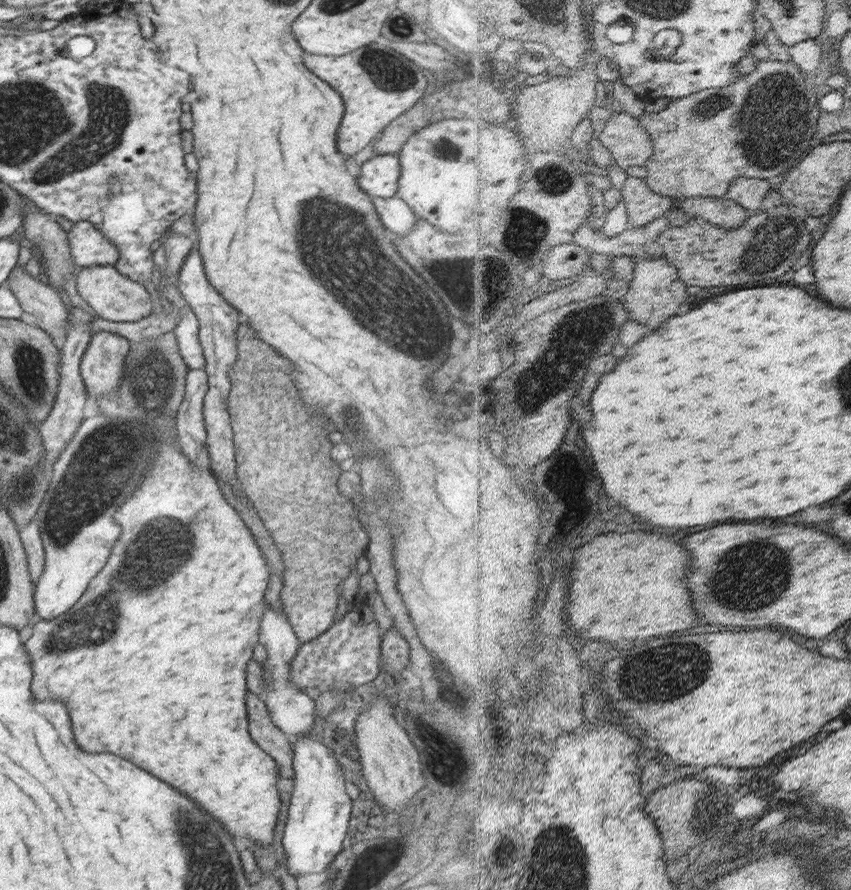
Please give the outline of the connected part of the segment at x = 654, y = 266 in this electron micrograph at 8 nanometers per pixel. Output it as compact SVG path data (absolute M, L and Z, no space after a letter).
M634 256L636 261L636 274L628 293L624 296L625 305L631 310L632 318L648 324L652 330L660 328L670 316L678 314L682 304L686 302L688 286L682 282L679 268L672 264L665 256L643 257Z

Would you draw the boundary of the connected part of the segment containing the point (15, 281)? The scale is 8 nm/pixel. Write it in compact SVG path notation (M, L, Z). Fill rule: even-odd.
M24 266L13 268L6 283L18 299L23 312L28 312L38 319L38 326L50 336L54 346L60 351L67 336L66 320L68 311L58 291L44 280L33 279L25 273Z

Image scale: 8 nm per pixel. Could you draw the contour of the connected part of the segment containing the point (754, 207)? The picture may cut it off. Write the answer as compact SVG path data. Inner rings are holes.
M740 177L732 183L728 195L755 215L763 211L764 199L773 193L768 179Z

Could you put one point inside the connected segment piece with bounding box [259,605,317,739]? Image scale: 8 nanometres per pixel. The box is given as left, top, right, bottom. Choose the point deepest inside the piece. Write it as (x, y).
(293, 712)

